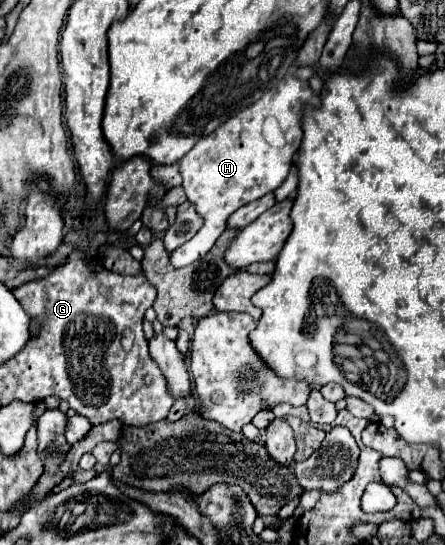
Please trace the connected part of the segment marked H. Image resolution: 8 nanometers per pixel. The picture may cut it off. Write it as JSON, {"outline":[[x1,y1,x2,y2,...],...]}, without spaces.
{"outline":[[288,72,274,90,268,90,258,102,230,116,218,130,202,138,178,160,182,188,196,206,196,212,204,218,204,224,192,240,182,244,170,256,174,268,200,260,214,246,234,210,262,198,284,182,292,166,292,156,302,140,302,124,298,122,302,120,302,106,304,102,314,104,314,100,318,98,314,98,314,90,308,82,296,78,294,72]]}

